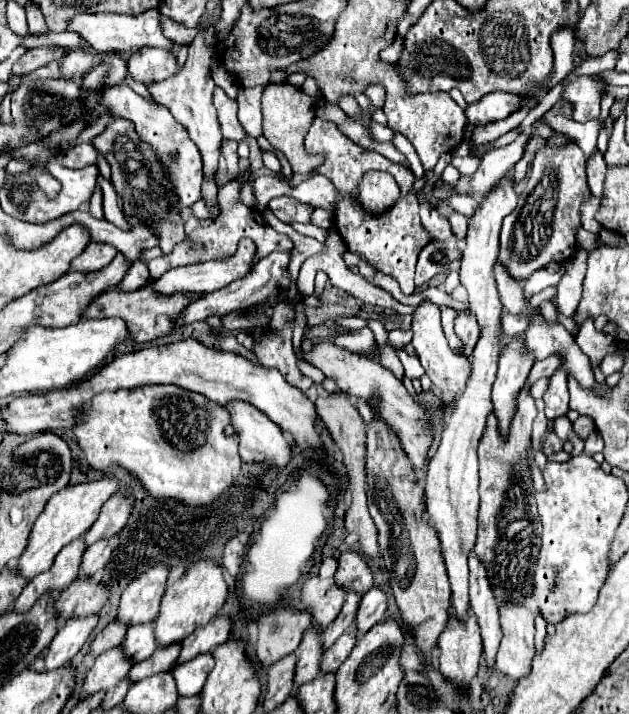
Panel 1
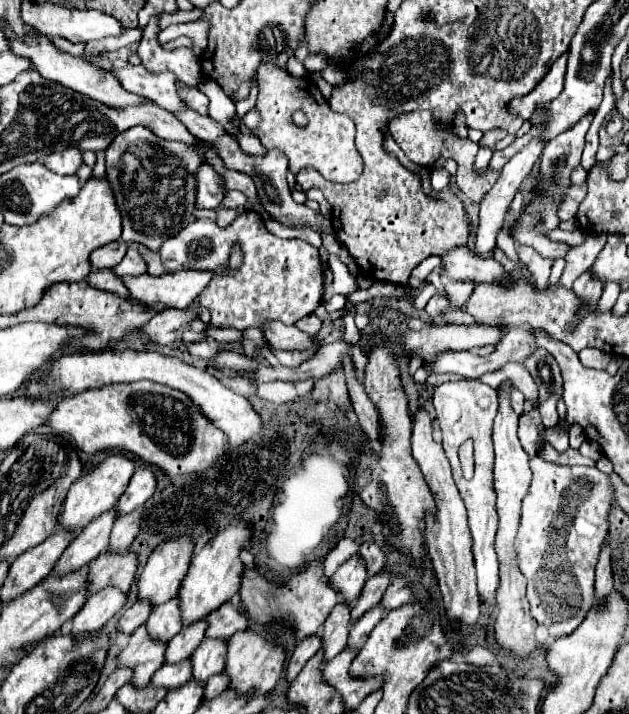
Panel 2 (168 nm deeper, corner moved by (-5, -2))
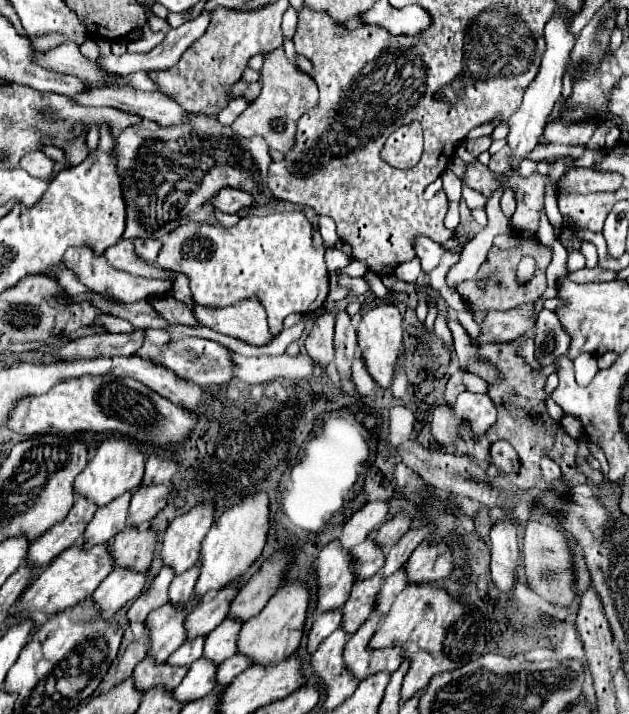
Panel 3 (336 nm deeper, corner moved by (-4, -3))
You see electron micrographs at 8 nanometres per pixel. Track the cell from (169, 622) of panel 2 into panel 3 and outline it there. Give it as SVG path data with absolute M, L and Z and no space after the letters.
M198 565L192 567L190 571L186 571L184 575L174 577L174 581L170 583L170 591L168 591L168 601L172 605L186 605L186 601L190 601L194 597L194 583L198 579Z

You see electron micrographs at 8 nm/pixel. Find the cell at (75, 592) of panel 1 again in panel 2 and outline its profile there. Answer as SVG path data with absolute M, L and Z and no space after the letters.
M107 550L105 554L99 554L99 558L89 564L89 590L97 592L103 586L117 586L127 592L133 584L137 564L137 556L131 552Z

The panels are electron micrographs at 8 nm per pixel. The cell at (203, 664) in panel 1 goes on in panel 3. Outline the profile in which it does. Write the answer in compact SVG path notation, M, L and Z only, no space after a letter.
M224 619L210 635L206 635L204 643L204 659L208 659L214 665L220 665L222 661L230 659L236 653L236 639L242 623L234 619Z

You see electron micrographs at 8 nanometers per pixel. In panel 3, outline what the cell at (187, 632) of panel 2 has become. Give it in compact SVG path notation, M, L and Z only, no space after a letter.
M238 581L230 583L230 587L224 587L212 599L204 599L194 611L190 611L184 621L186 639L206 637L212 629L216 629L222 623L222 619L226 619L230 601L234 599L238 589L240 589Z

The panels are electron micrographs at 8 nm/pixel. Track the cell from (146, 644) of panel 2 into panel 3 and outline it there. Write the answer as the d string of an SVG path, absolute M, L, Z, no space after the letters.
M190 599L182 611L166 603L146 617L144 625L148 629L148 657L154 657L156 663L164 663L186 641L184 619L188 609L196 603L198 599Z

